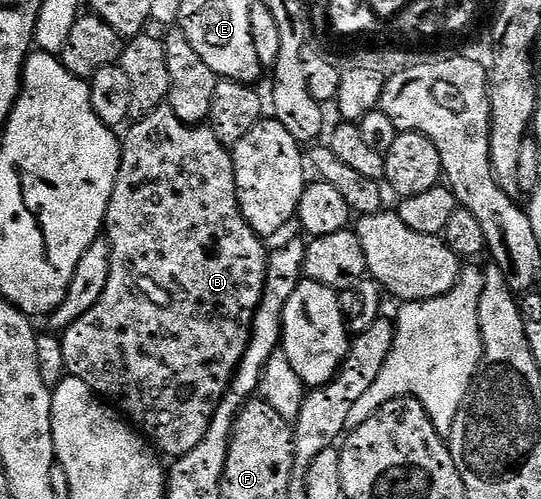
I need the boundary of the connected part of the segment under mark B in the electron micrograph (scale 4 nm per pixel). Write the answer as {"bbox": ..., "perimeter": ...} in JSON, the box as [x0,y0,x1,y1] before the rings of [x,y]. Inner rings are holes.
{"bbox":[61,108,269,460],"perimeter":[[[160,108],[151,114],[140,117],[139,123],[128,125],[121,138],[119,151],[119,171],[113,188],[113,196],[109,200],[105,237],[111,246],[111,267],[109,268],[109,284],[105,284],[105,292],[85,316],[81,316],[66,330],[62,331],[61,341],[65,352],[65,368],[70,377],[81,380],[100,398],[106,400],[130,425],[134,426],[160,455],[174,460],[183,458],[201,440],[205,440],[205,432],[209,432],[209,424],[217,412],[227,389],[231,387],[231,377],[241,364],[241,356],[245,356],[245,348],[251,339],[253,316],[259,307],[263,295],[263,285],[267,275],[267,259],[269,250],[264,239],[249,228],[237,200],[237,184],[235,183],[235,160],[232,151],[217,140],[210,125],[186,126],[169,108]]]}

